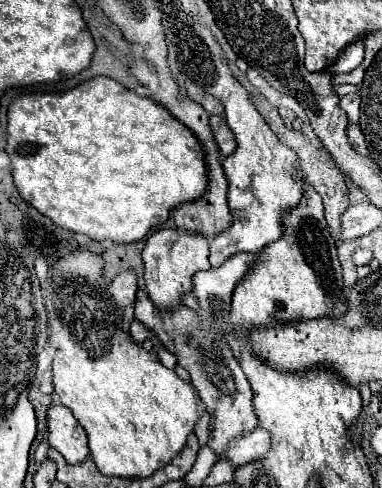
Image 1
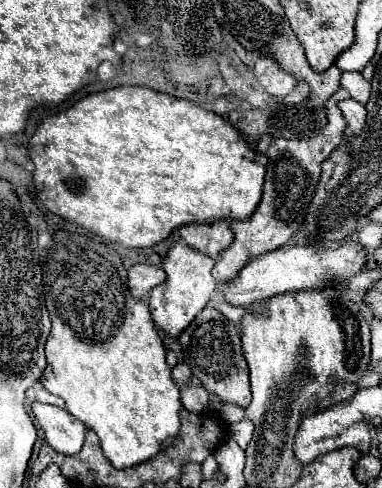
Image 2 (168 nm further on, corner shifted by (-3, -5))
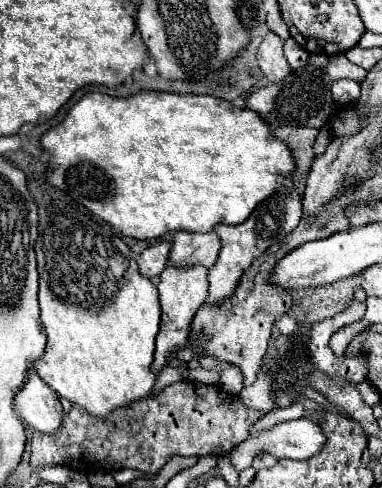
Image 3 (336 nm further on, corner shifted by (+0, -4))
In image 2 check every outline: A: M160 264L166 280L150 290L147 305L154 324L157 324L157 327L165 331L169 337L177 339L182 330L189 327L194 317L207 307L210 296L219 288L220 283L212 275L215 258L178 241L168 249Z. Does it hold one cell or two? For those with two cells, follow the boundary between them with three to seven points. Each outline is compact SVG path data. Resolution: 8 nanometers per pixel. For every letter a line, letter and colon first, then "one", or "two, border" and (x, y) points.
A: one

